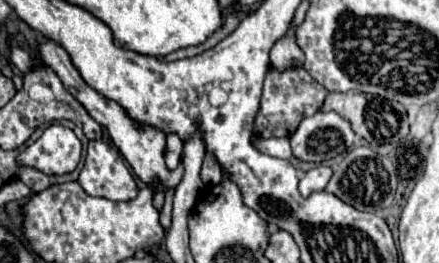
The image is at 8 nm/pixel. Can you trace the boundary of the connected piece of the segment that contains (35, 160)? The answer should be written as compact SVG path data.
M51 125L45 133L19 153L19 167L35 167L45 175L71 173L81 159L81 141L77 135L63 125Z

